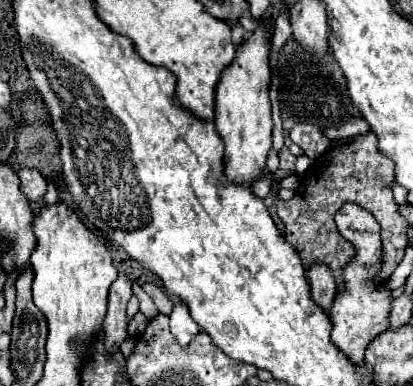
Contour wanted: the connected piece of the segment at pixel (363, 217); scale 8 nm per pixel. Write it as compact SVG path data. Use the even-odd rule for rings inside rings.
M345 203L337 215L335 223L339 233L349 239L357 251L353 261L347 265L343 279L345 279L345 291L337 293L333 307L329 309L329 319L333 323L331 331L331 343L347 355L347 359L363 367L363 355L367 345L389 327L389 307L391 307L391 293L387 289L381 289L381 281L377 283L373 279L375 269L381 263L381 241L379 241L379 225L373 221L373 215L365 211L363 207L357 207L355 203Z

